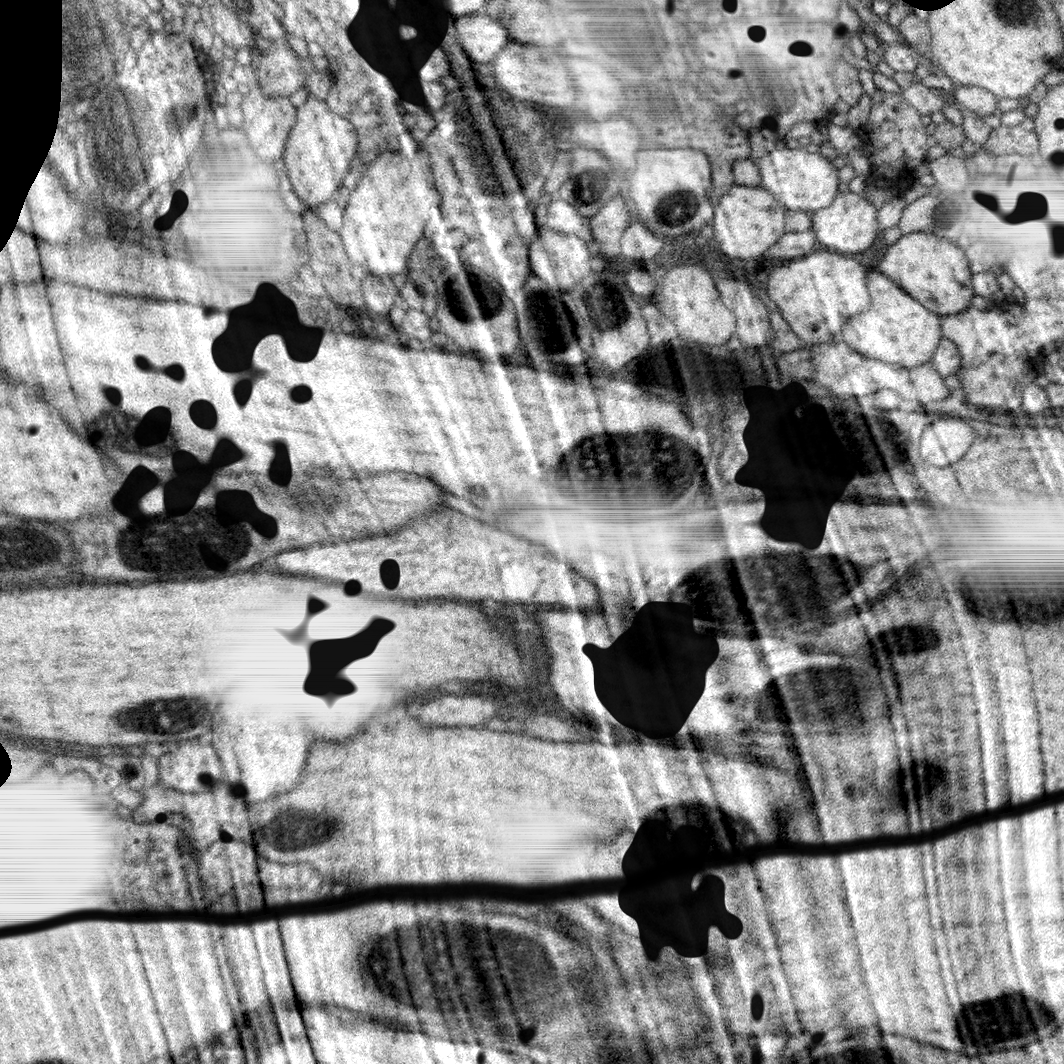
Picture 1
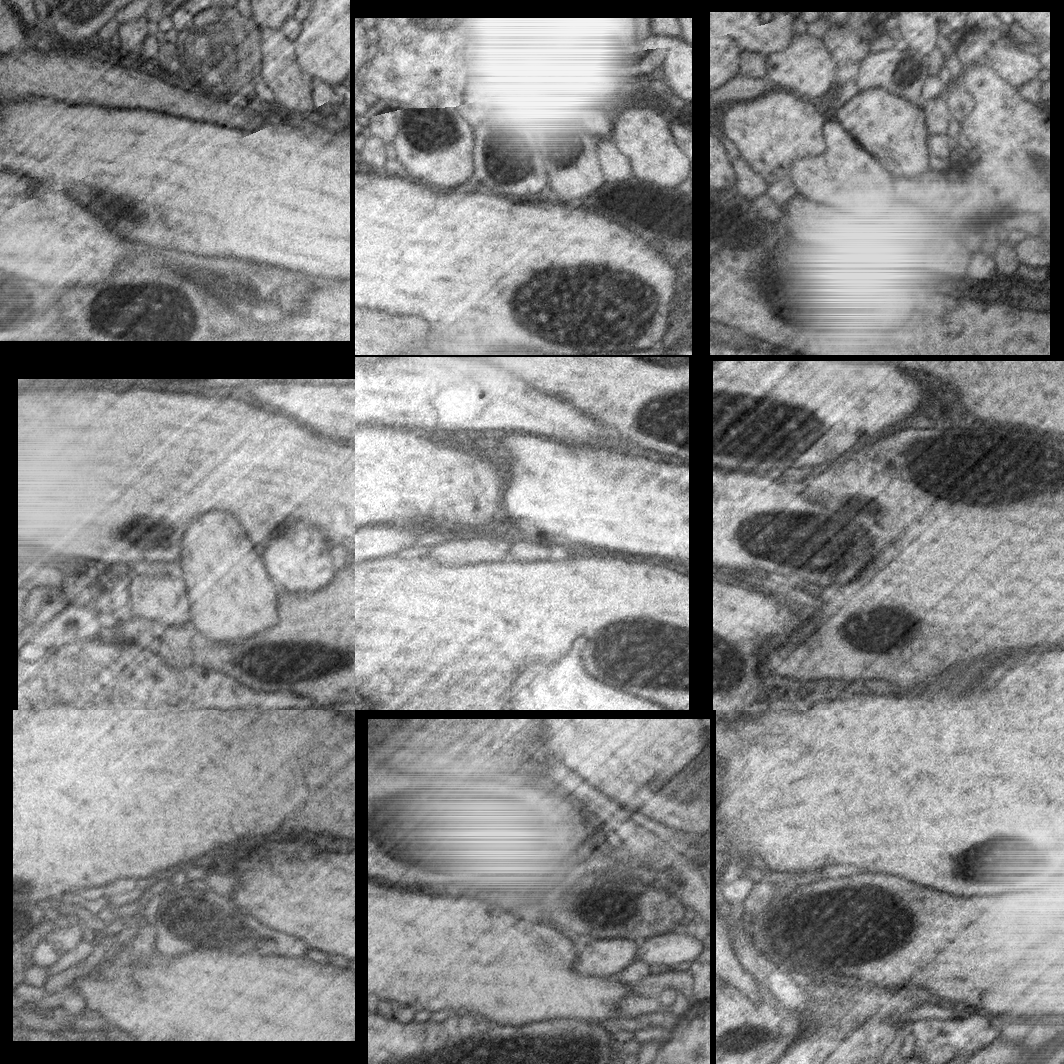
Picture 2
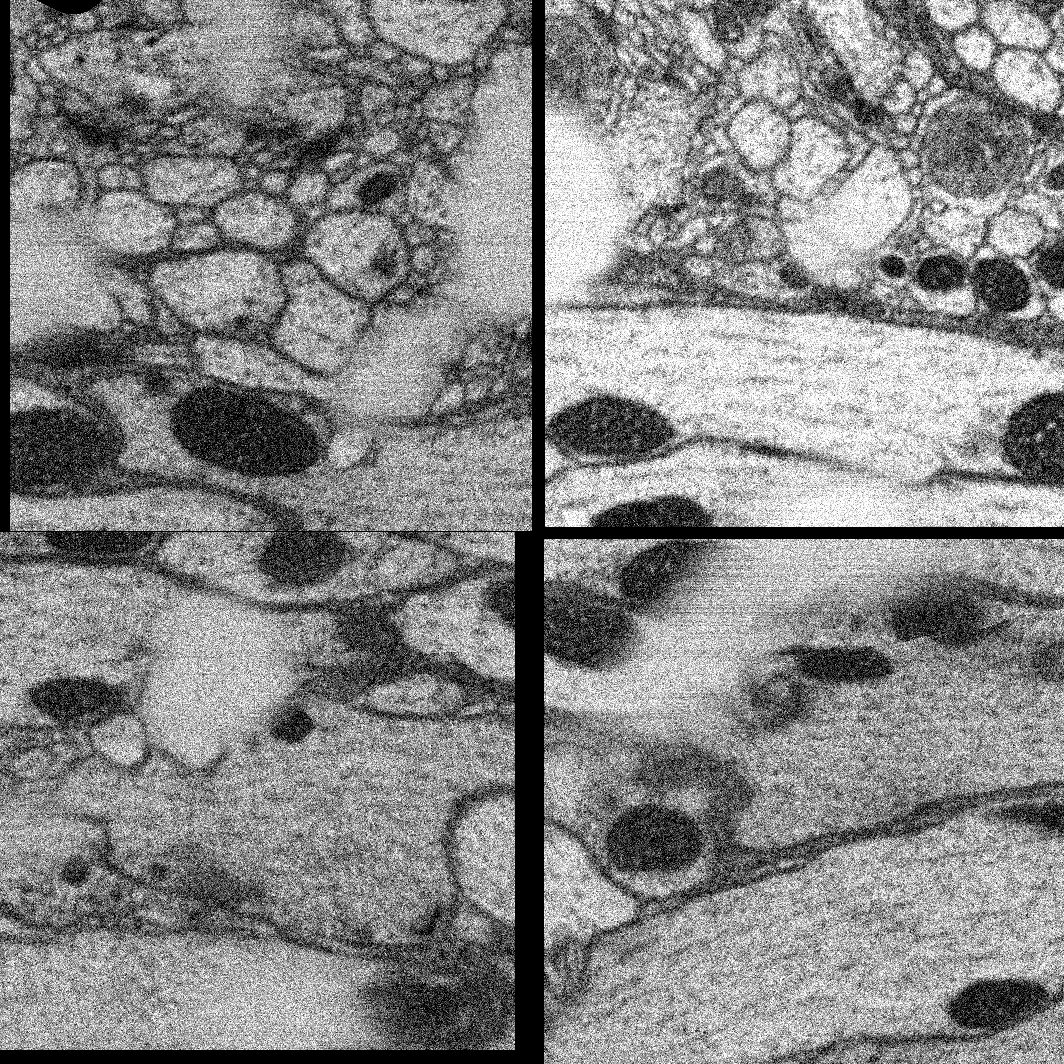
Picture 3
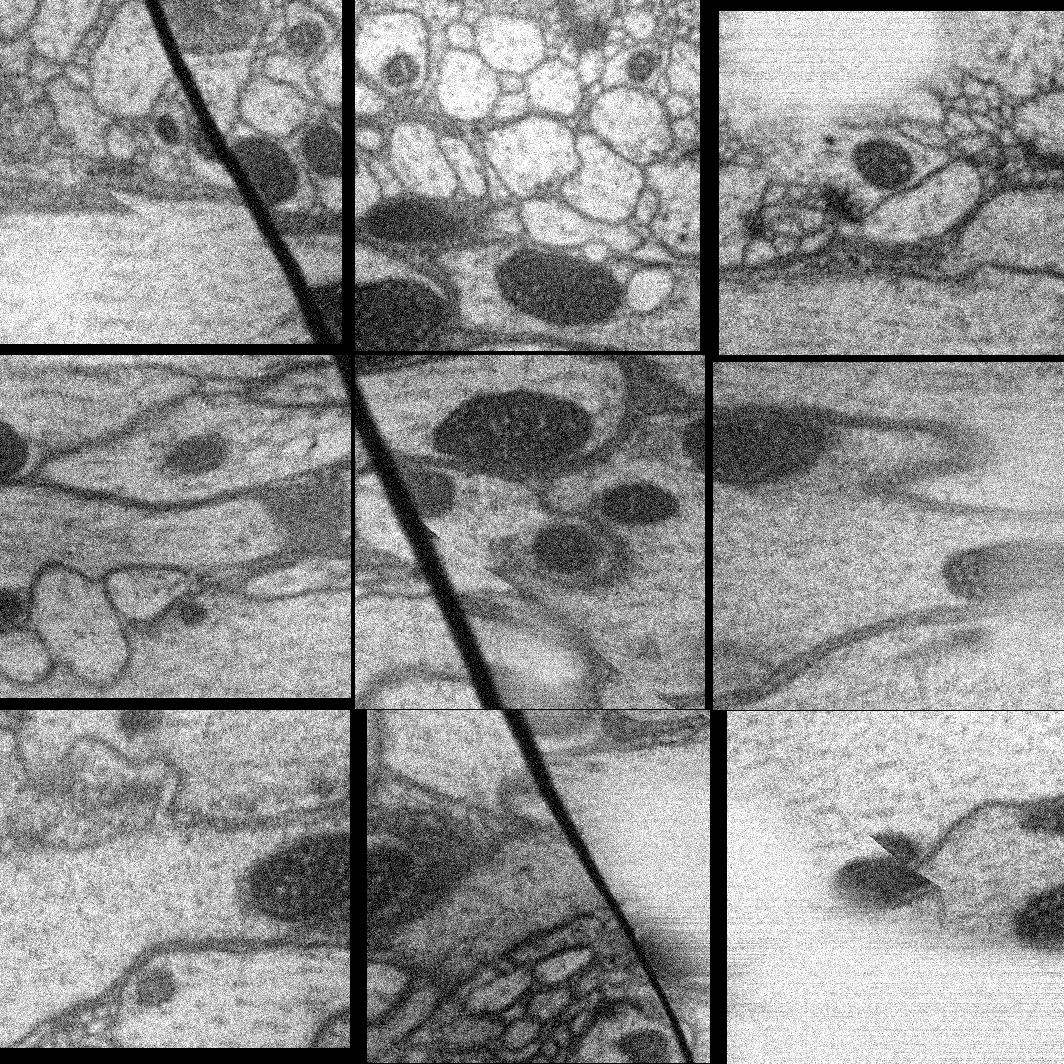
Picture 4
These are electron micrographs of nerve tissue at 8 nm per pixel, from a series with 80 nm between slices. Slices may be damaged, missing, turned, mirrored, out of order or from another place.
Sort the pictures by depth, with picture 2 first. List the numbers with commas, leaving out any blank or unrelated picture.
2, 1, 4, 3

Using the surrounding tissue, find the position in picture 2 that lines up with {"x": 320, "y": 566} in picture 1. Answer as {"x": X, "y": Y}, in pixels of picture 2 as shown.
{"x": 281, "y": 402}

